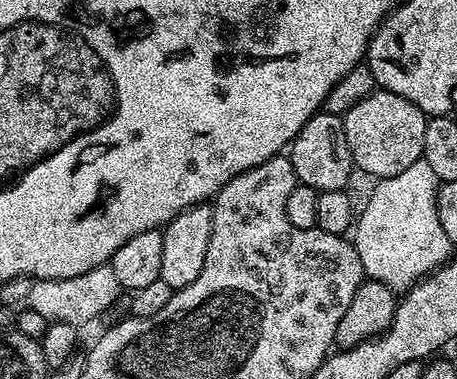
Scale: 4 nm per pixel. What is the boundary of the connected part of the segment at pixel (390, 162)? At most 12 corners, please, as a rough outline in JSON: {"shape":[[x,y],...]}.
{"shape":[[382,90],[343,115],[374,178],[423,159],[427,113]]}

